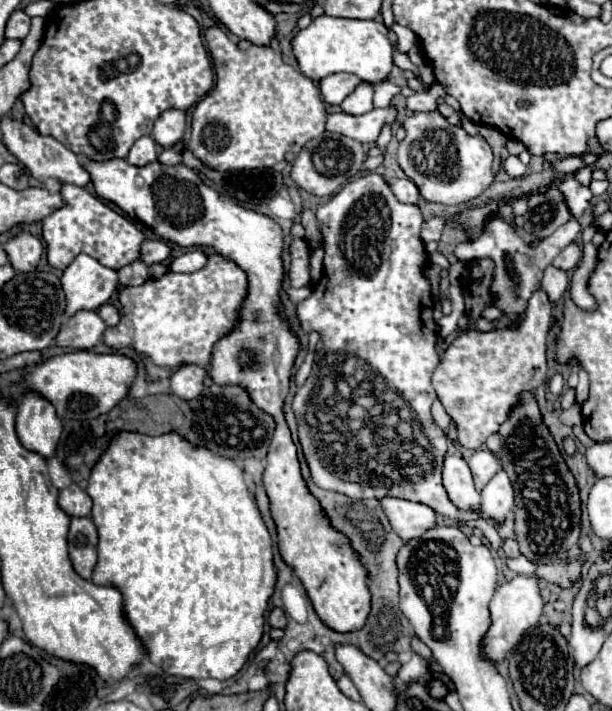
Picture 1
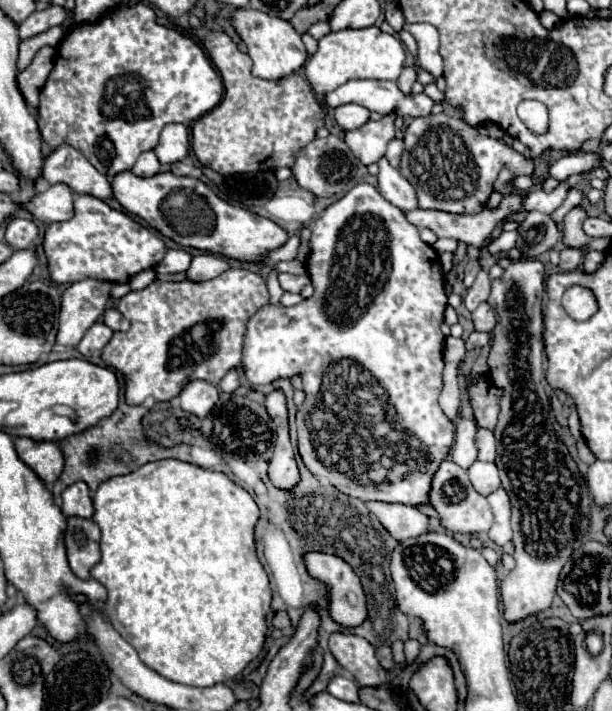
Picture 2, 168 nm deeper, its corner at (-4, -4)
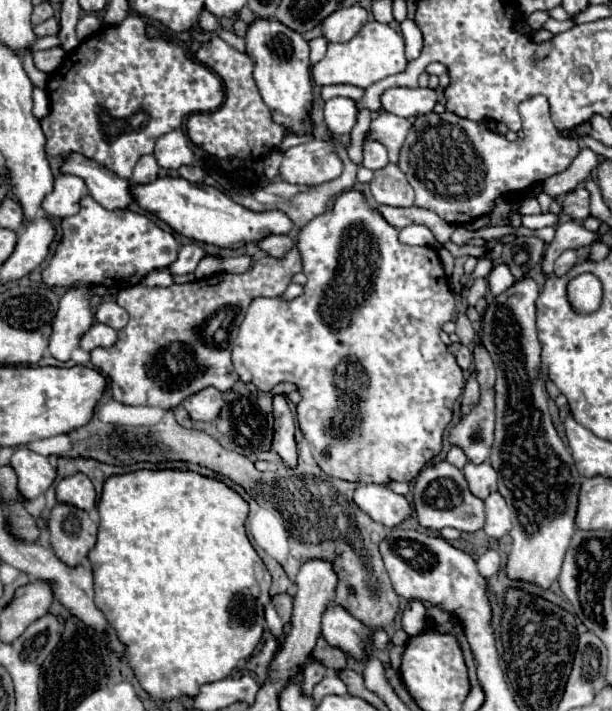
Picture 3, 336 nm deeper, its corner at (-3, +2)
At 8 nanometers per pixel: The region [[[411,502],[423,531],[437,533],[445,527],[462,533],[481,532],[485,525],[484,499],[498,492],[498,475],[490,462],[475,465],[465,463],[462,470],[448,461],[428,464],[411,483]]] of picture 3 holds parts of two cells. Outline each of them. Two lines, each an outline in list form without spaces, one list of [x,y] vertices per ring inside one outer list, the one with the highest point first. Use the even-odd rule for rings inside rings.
[[[448,461],[428,464],[411,483],[411,502],[419,525],[423,531],[437,533],[445,527],[462,533],[481,532],[485,525],[484,500],[474,497],[463,472]]]
[[[489,461],[480,465],[465,463],[462,472],[474,497],[484,500],[498,492],[498,475]]]

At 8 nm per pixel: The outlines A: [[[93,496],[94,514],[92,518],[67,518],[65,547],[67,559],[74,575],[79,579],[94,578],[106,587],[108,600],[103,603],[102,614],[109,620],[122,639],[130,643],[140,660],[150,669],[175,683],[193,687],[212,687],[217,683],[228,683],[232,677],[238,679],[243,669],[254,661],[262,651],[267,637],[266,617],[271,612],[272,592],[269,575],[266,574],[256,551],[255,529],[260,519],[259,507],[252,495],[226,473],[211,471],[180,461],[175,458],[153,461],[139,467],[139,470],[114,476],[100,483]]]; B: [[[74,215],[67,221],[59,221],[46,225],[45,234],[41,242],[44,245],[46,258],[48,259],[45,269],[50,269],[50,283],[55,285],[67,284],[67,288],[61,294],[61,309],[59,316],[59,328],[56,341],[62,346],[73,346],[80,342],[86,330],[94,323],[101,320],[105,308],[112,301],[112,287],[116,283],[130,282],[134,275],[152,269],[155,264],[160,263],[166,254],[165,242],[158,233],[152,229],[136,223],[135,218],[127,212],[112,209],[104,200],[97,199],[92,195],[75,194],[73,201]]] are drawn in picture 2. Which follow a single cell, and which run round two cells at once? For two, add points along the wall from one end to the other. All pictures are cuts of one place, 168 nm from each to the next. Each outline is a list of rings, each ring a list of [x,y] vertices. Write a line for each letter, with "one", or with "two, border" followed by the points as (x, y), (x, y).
A: two, border (91, 520), (100, 529), (100, 557), (89, 571), (91, 577)
B: two, border (114, 283), (110, 280), (89, 277), (76, 280), (68, 285)

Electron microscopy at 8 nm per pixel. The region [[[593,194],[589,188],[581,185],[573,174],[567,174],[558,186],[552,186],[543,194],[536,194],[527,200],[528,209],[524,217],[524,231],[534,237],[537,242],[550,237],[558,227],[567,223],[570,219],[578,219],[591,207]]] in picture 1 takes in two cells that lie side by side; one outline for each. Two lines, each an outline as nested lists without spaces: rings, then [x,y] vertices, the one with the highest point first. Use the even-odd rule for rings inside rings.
[[[567,174],[565,179],[558,184],[558,189],[564,196],[566,205],[570,210],[573,219],[578,219],[591,207],[593,194],[589,188],[581,185],[573,174]]]
[[[557,186],[550,187],[543,194],[534,195],[527,203],[523,228],[534,237],[535,242],[550,237],[558,227],[573,219]]]

